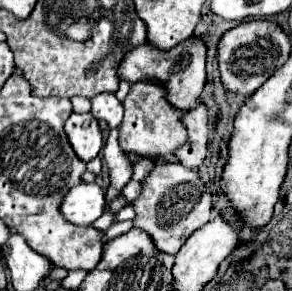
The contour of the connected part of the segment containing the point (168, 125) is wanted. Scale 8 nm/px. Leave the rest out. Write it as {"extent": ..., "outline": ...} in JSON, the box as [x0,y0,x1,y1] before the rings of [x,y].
{"extent":[120,81,188,159],"outline":[[[154,81],[134,83],[124,99],[124,119],[120,123],[120,149],[124,153],[134,153],[146,159],[174,155],[174,151],[188,141],[188,131],[184,125],[186,113],[186,109],[178,109],[168,103],[164,85],[160,87],[160,83]]]}

